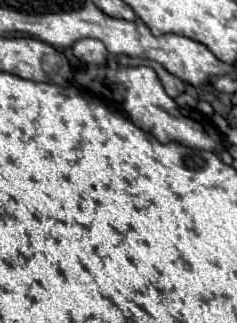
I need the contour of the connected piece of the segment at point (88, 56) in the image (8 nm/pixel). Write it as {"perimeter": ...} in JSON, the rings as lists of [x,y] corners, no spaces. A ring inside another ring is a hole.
{"perimeter":[[[80,39],[80,41],[74,43],[72,51],[84,63],[106,65],[106,59],[108,59],[108,51],[98,39]]]}

